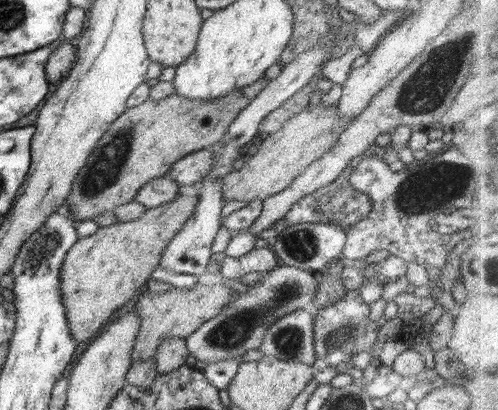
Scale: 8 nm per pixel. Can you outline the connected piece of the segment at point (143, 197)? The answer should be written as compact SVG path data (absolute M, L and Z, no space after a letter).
M163 175L145 182L141 189L135 195L135 202L143 204L145 209L154 209L161 206L179 195L180 185Z

